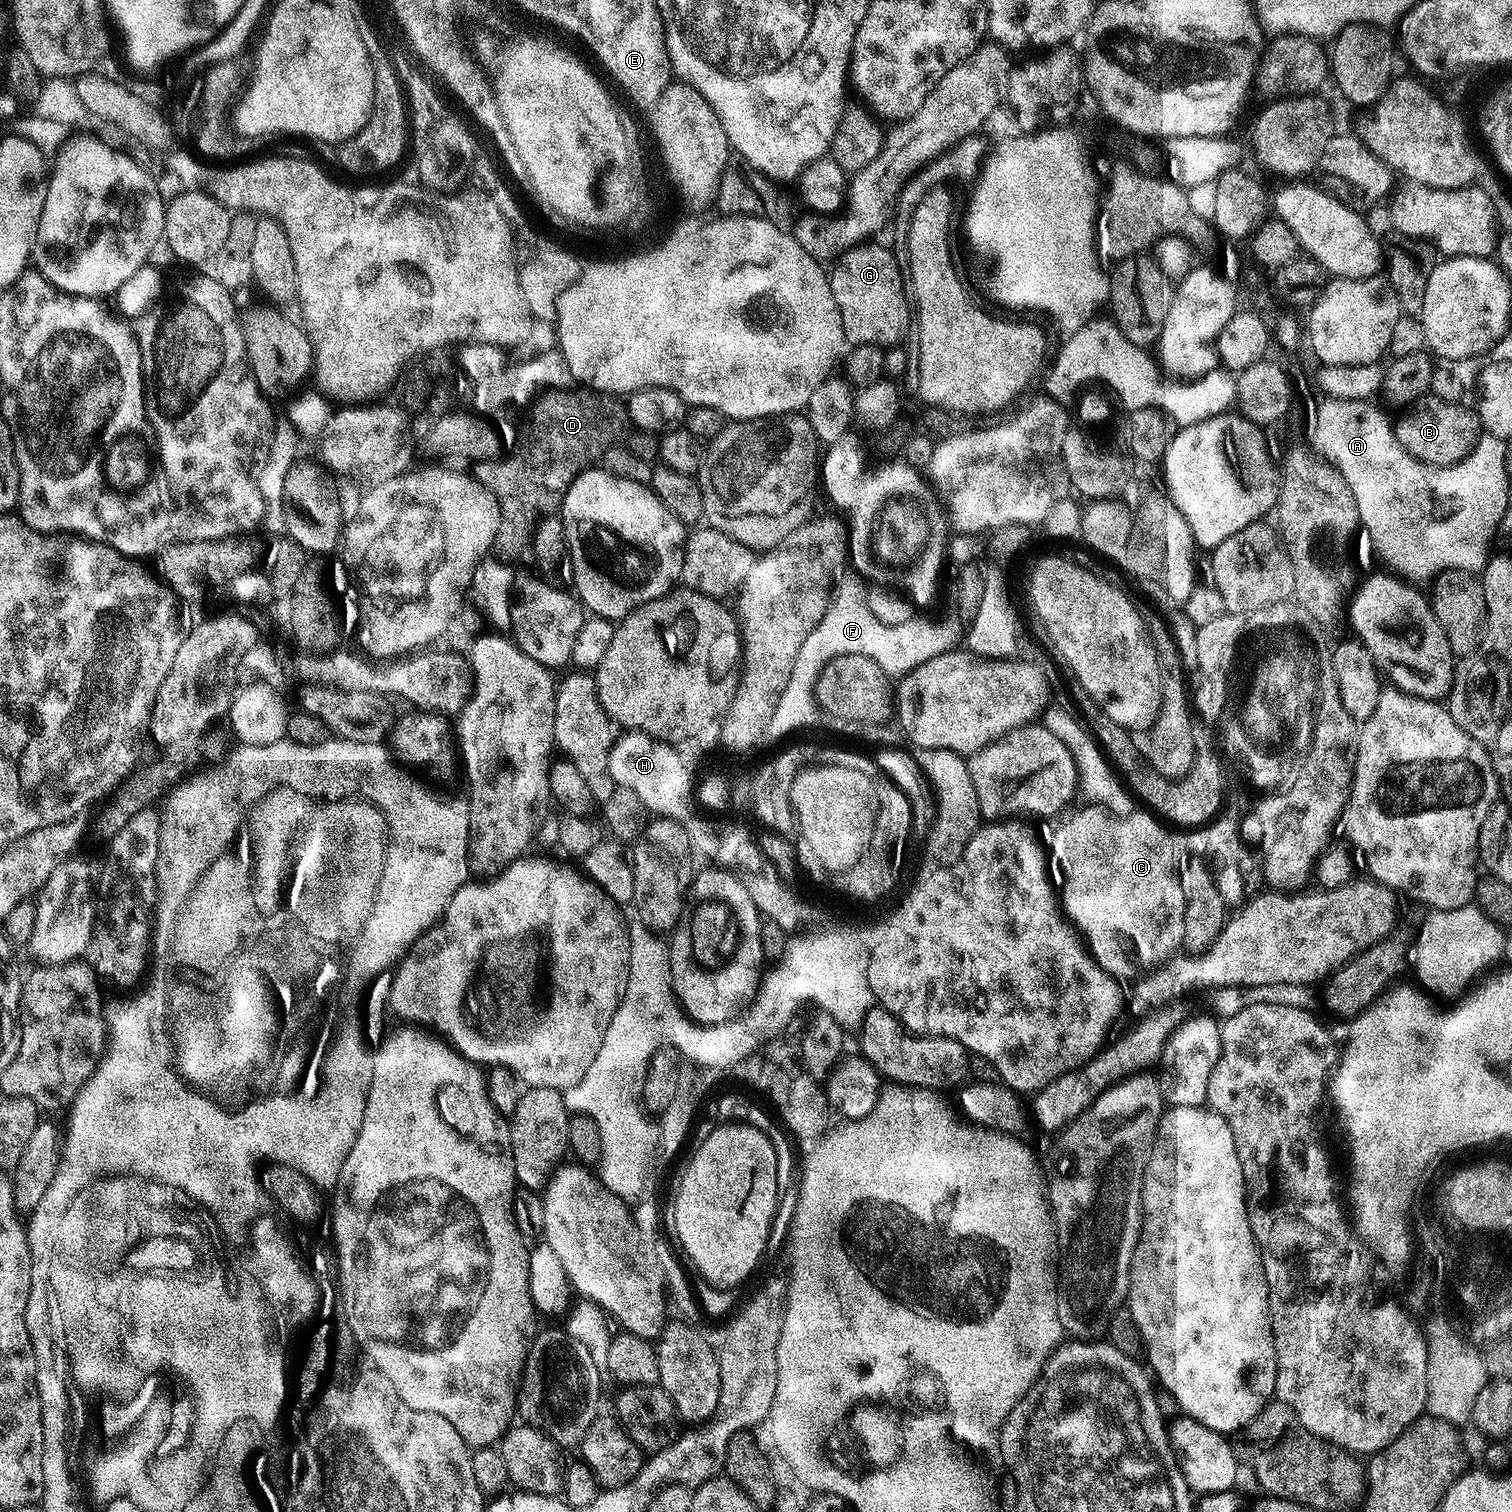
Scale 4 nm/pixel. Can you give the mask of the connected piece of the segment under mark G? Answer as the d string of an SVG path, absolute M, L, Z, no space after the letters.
M865 242L837 256L828 281L842 314L844 339L849 345L875 344L885 350L899 345L914 320L910 296L906 291L906 272L888 248L877 242Z

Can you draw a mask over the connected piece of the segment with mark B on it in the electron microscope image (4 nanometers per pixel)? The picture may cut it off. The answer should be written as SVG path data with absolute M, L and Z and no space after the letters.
M1424 398L1411 409L1409 416L1404 416L1395 425L1396 437L1402 447L1411 456L1424 464L1432 464L1436 468L1451 468L1460 460L1465 460L1477 440L1482 435L1480 417L1467 403L1446 402L1435 398Z

